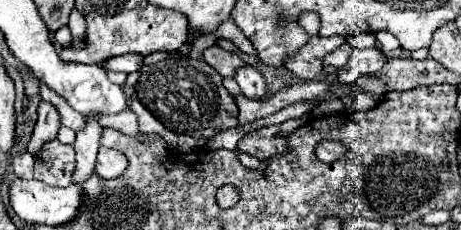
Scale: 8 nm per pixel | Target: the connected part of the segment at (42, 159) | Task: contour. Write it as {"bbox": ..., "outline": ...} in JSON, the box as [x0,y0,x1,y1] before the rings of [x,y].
{"bbox":[33,139,75,187],"outline":[[[57,139],[47,141],[41,151],[35,153],[35,173],[33,177],[53,185],[67,187],[75,171],[75,153],[71,145],[63,145]]]}

